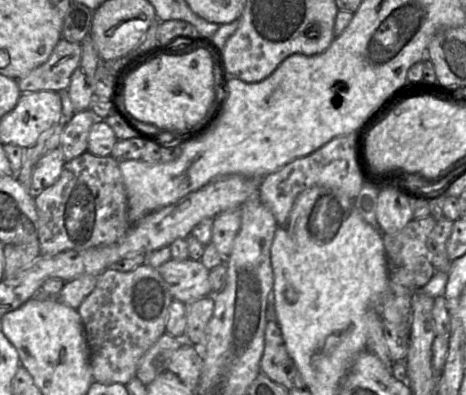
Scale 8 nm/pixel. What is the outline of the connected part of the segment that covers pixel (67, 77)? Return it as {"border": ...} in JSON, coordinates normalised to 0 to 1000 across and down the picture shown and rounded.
{"border":[[[133,96],[94,162],[39,203],[45,235],[144,228],[174,144],[174,111]]]}

